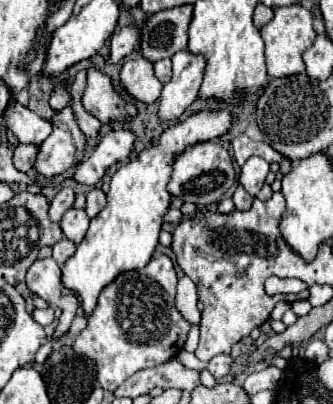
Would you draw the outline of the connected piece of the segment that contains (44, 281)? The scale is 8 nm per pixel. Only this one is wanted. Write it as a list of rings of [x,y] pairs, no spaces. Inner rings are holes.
[[[52,257],[34,261],[26,273],[26,285],[28,289],[42,297],[50,307],[60,309],[58,317],[58,327],[52,335],[52,339],[60,339],[70,331],[72,319],[76,317],[78,311],[78,299],[72,293],[64,291],[62,279],[60,279],[60,267]]]

